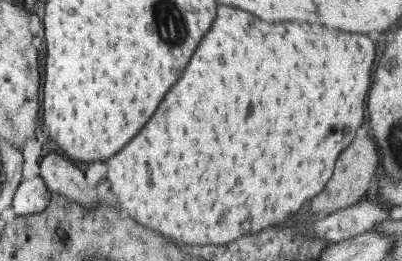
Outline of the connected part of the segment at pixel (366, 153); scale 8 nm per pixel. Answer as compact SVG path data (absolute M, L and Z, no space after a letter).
M371 136L353 140L351 146L345 152L341 152L341 156L335 164L335 174L329 180L329 184L325 186L325 190L311 200L310 212L313 214L326 212L329 215L361 201L361 198L373 190L373 179L376 176L377 168L379 168L379 160L380 152L377 150L377 144L373 142Z

